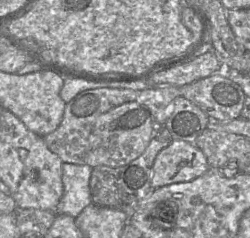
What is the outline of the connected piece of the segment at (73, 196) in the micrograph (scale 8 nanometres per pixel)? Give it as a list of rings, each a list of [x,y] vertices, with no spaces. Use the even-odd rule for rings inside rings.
[[[62,164],[64,192],[56,208],[58,214],[76,218],[93,203],[89,187],[92,170],[89,165]]]

